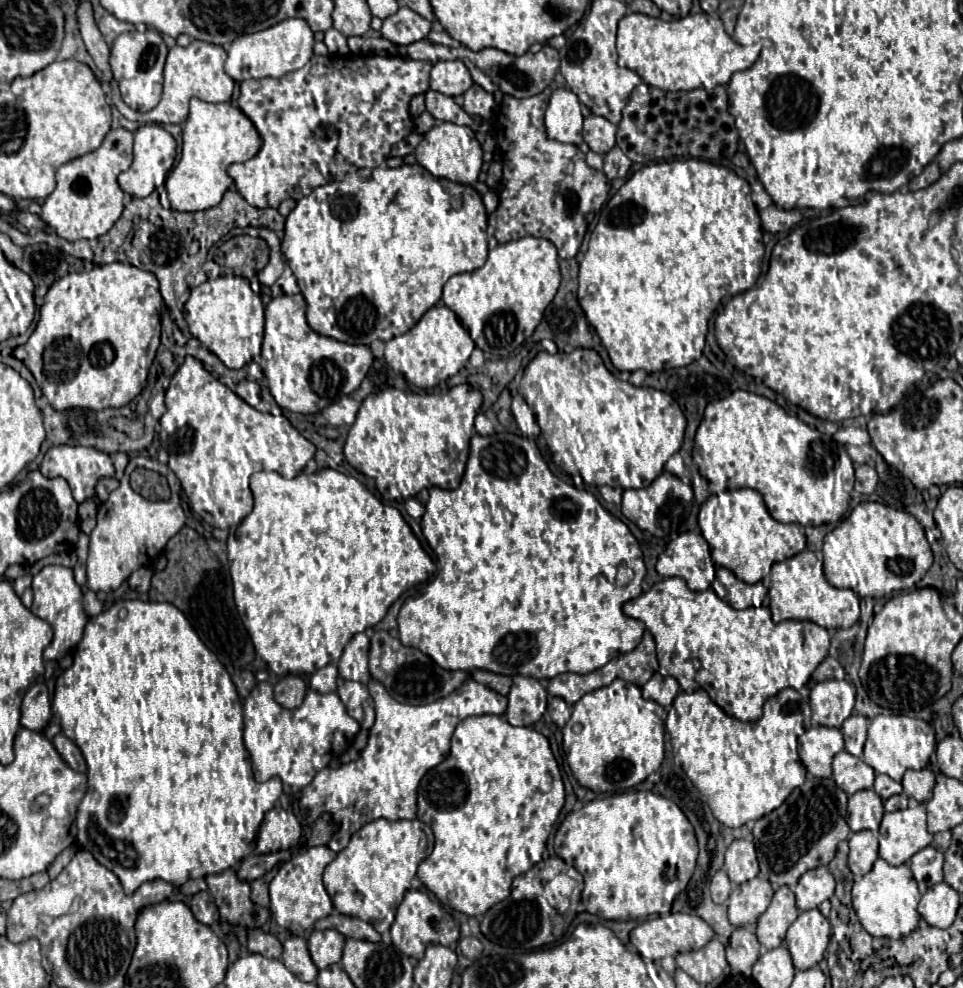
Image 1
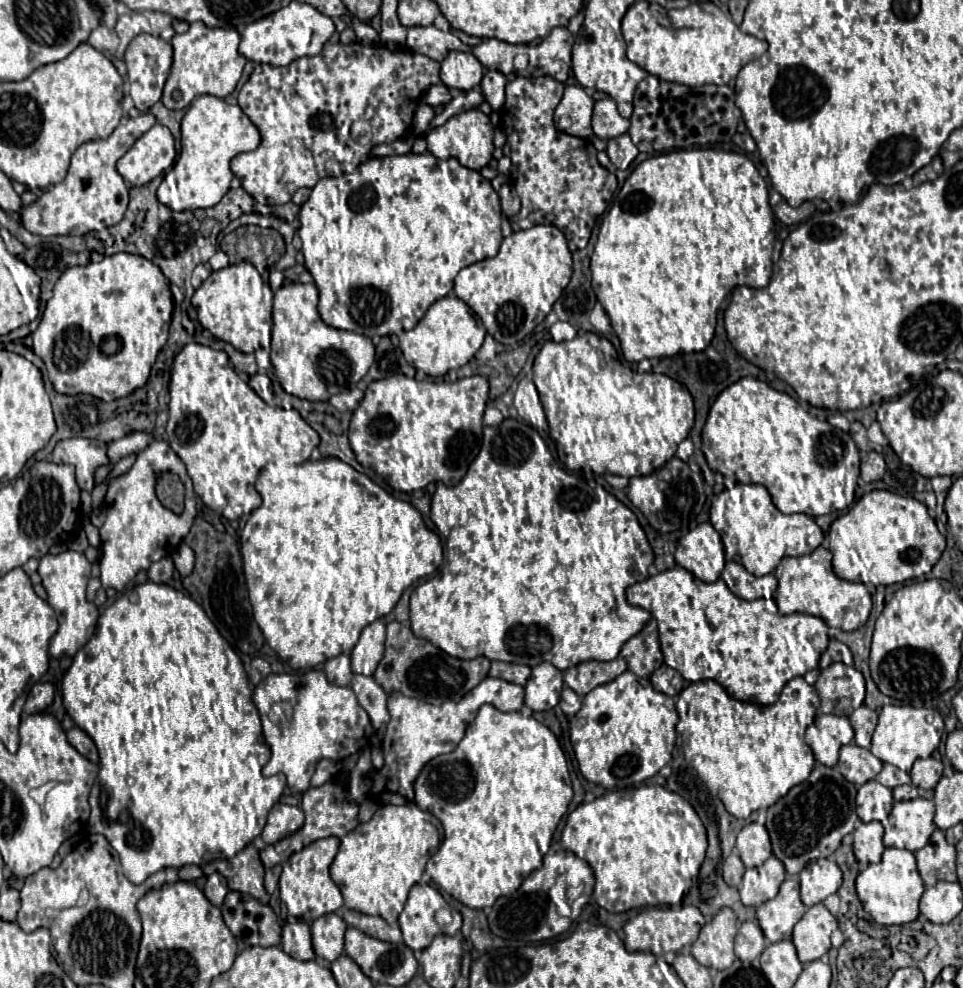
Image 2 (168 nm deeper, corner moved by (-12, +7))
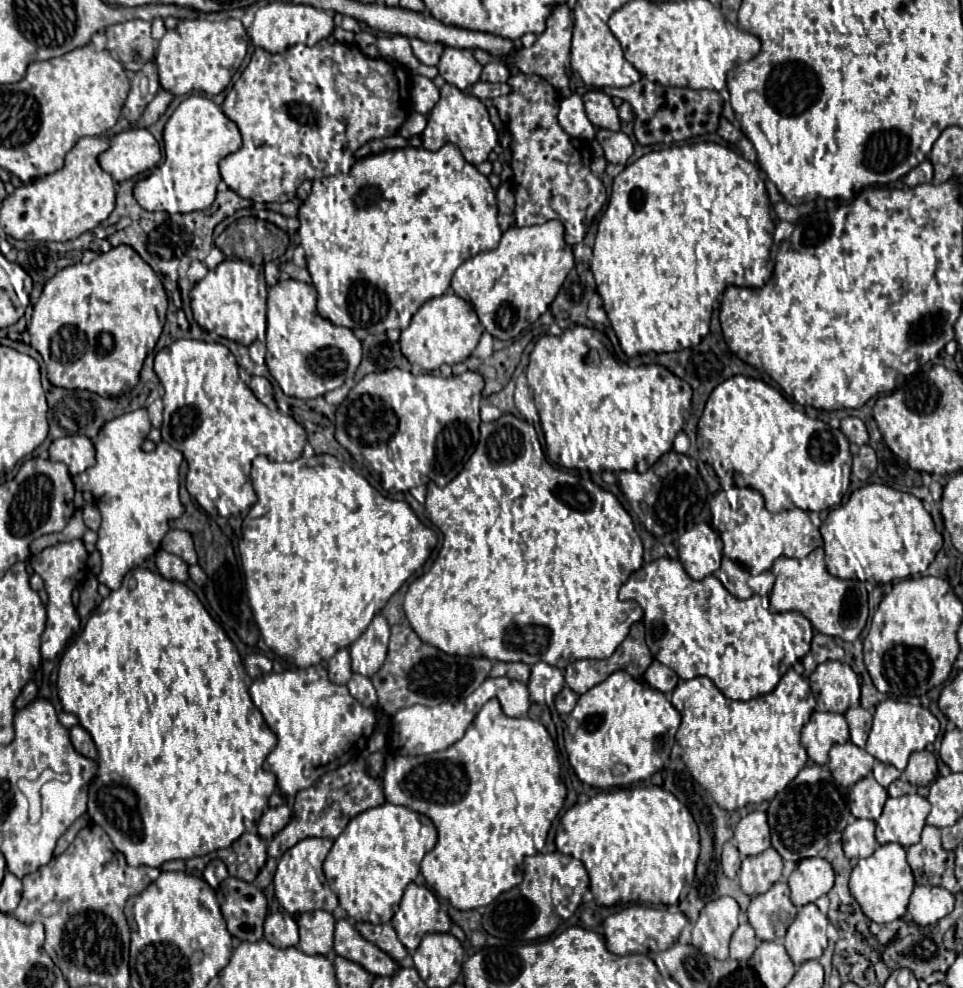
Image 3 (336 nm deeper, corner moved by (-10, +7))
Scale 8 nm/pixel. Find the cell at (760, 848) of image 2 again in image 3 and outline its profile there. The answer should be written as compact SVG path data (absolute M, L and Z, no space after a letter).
M752 811L734 829L734 843L742 857L758 855L770 847L770 829L764 811Z

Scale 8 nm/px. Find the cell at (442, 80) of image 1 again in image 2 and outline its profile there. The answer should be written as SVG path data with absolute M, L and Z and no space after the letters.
M452 51L442 61L440 79L450 89L468 91L468 89L480 85L482 77L484 77L484 67L480 65L480 61L472 53Z

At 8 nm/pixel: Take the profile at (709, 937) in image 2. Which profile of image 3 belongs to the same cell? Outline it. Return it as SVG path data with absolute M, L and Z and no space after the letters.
M718 897L704 905L692 927L692 945L704 955L726 959L728 943L738 927L740 907L732 897Z

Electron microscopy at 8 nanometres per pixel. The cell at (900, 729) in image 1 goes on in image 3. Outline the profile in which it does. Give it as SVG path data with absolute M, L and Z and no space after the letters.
M886 699L876 705L874 723L872 723L872 729L868 735L866 751L874 759L894 765L898 771L902 771L908 765L908 757L912 751L922 751L922 749L926 749L928 743L934 743L938 729L940 729L938 719L928 709L916 707L916 705L905 701Z

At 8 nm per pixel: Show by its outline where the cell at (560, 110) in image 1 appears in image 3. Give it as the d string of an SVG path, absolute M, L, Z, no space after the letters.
M572 95L560 101L560 113L558 113L558 121L562 125L562 129L578 139L586 139L592 141L596 135L594 125L588 121L586 111L584 111L584 103L580 95Z

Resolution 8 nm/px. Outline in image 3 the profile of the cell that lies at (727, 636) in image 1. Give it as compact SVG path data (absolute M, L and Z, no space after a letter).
M660 557L648 565L642 565L622 585L620 599L632 599L644 609L646 645L656 661L674 669L682 679L694 679L704 675L712 679L712 683L728 699L736 701L748 701L758 695L770 693L780 681L780 677L808 653L812 641L812 625L802 613L770 613L762 607L762 599L758 595L752 595L750 599L742 601L730 595L714 575L694 581L686 575L678 559Z

